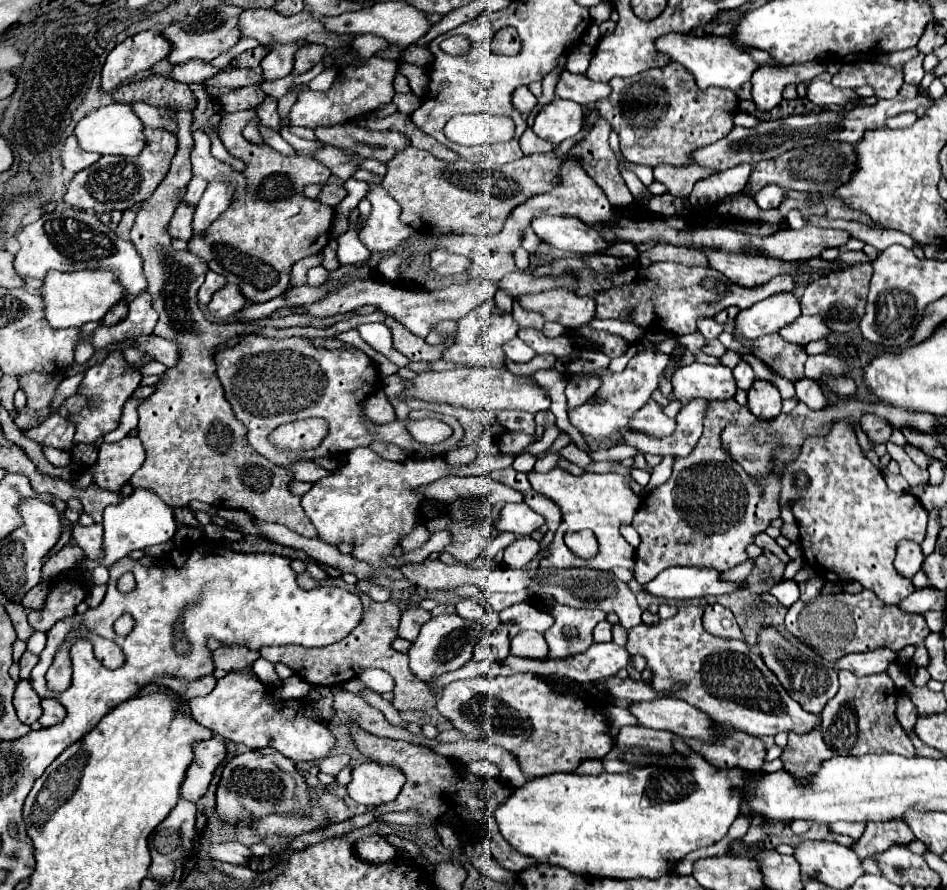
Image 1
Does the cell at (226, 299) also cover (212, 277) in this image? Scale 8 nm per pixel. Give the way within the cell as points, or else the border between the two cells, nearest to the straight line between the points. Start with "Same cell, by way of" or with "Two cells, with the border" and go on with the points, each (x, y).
Two cells, with the border (206, 307), (209, 305), (209, 302), (211, 302), (212, 297), (217, 292), (220, 292), (223, 288), (225, 288), (225, 286), (228, 283)

